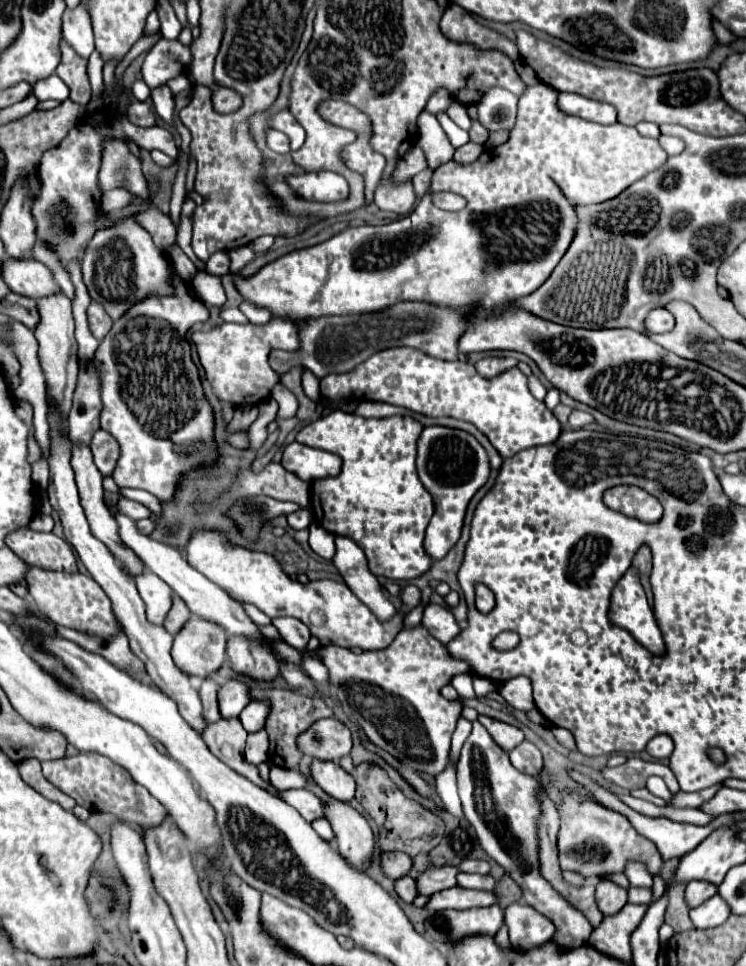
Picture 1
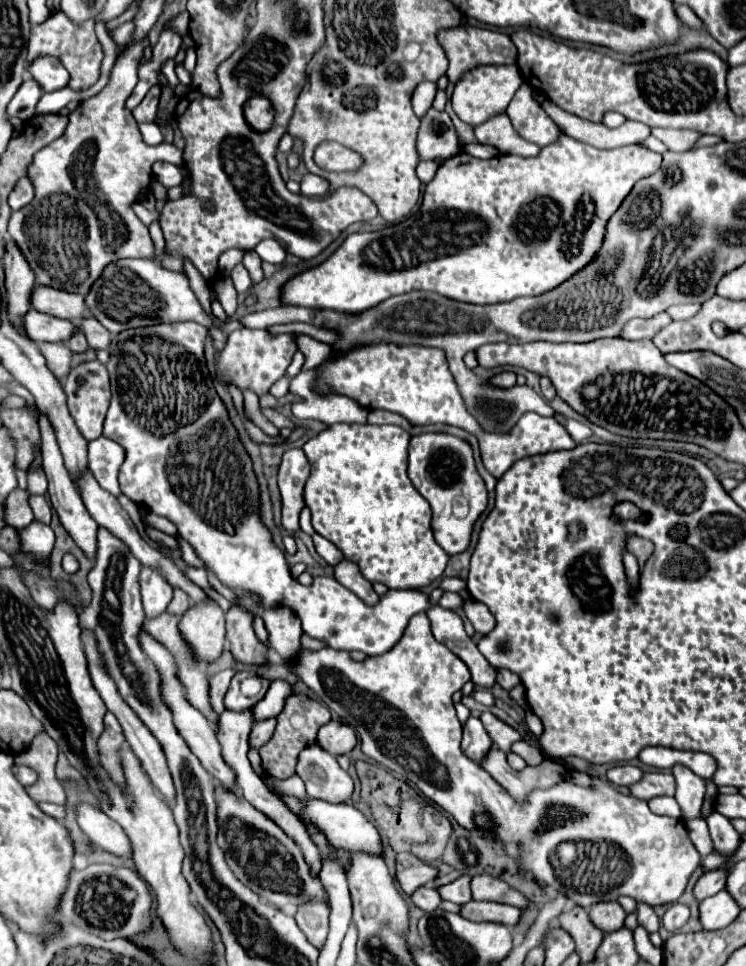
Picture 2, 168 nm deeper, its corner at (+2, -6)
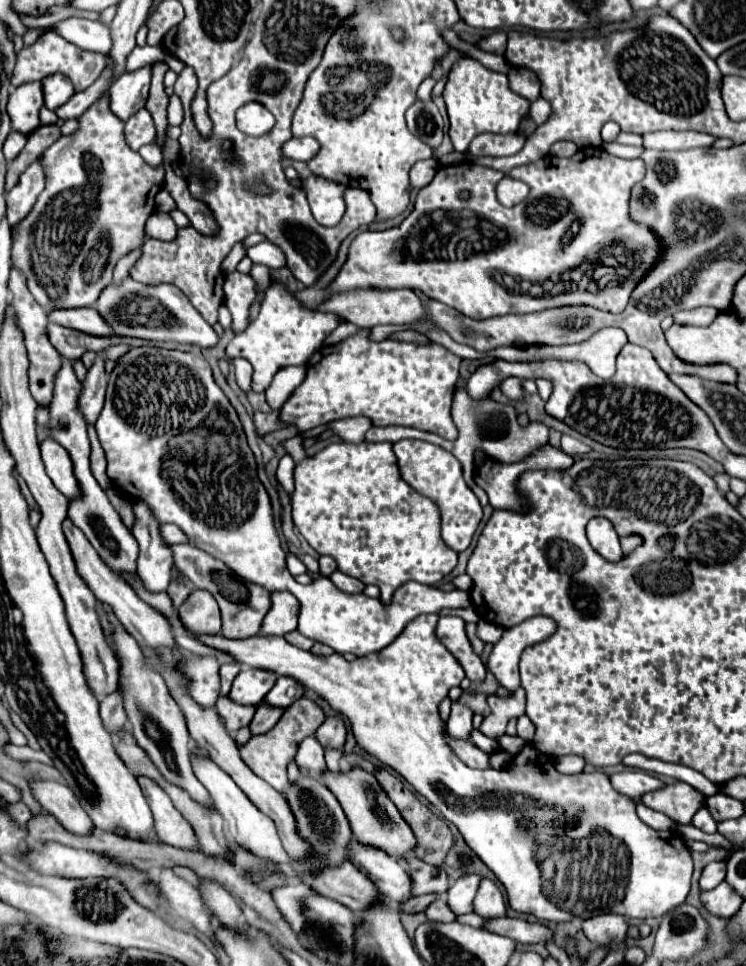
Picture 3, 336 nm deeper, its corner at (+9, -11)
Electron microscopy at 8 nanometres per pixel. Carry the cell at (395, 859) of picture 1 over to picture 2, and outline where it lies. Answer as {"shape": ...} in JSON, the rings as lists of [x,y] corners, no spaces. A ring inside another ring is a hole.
{"shape":[[[400,852],[396,858],[396,878],[406,894],[412,894],[416,888],[432,882],[438,876],[438,868],[422,862],[420,858]]]}

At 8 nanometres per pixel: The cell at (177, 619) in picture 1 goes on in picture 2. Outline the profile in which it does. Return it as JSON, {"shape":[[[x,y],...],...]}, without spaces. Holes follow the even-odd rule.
{"shape":[[[174,588],[174,598],[168,604],[168,612],[182,616],[190,606],[192,606],[192,600],[188,600],[188,596],[184,596],[184,592],[180,592],[180,588]]]}

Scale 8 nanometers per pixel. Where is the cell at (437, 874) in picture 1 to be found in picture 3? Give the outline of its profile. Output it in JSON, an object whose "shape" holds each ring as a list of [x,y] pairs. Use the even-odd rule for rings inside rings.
{"shape":[[[463,875],[451,883],[449,891],[445,893],[445,901],[455,915],[473,911],[473,897],[477,893],[479,881],[481,877],[477,875]]]}

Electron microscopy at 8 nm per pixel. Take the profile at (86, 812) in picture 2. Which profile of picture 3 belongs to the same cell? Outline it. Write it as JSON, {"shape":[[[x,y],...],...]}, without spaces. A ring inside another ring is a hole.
{"shape":[[[35,781],[31,783],[35,799],[43,805],[47,813],[51,813],[67,831],[89,837],[95,829],[91,817],[81,809],[81,803],[73,795],[73,791],[61,783],[53,781]]]}

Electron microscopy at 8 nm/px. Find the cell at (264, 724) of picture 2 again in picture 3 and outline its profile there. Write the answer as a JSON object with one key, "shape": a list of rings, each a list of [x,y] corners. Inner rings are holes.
{"shape":[[[261,703],[261,705],[257,707],[257,713],[255,713],[251,725],[249,725],[251,735],[263,735],[263,733],[267,733],[269,729],[273,729],[275,723],[279,721],[281,713],[283,713],[283,709],[269,707],[269,705],[263,705],[263,703]]]}

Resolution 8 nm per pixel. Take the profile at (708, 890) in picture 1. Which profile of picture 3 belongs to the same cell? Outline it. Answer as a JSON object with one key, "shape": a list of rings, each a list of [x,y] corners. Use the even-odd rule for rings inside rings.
{"shape":[[[713,861],[703,869],[699,887],[701,887],[701,891],[715,889],[723,879],[725,879],[725,861]]]}

